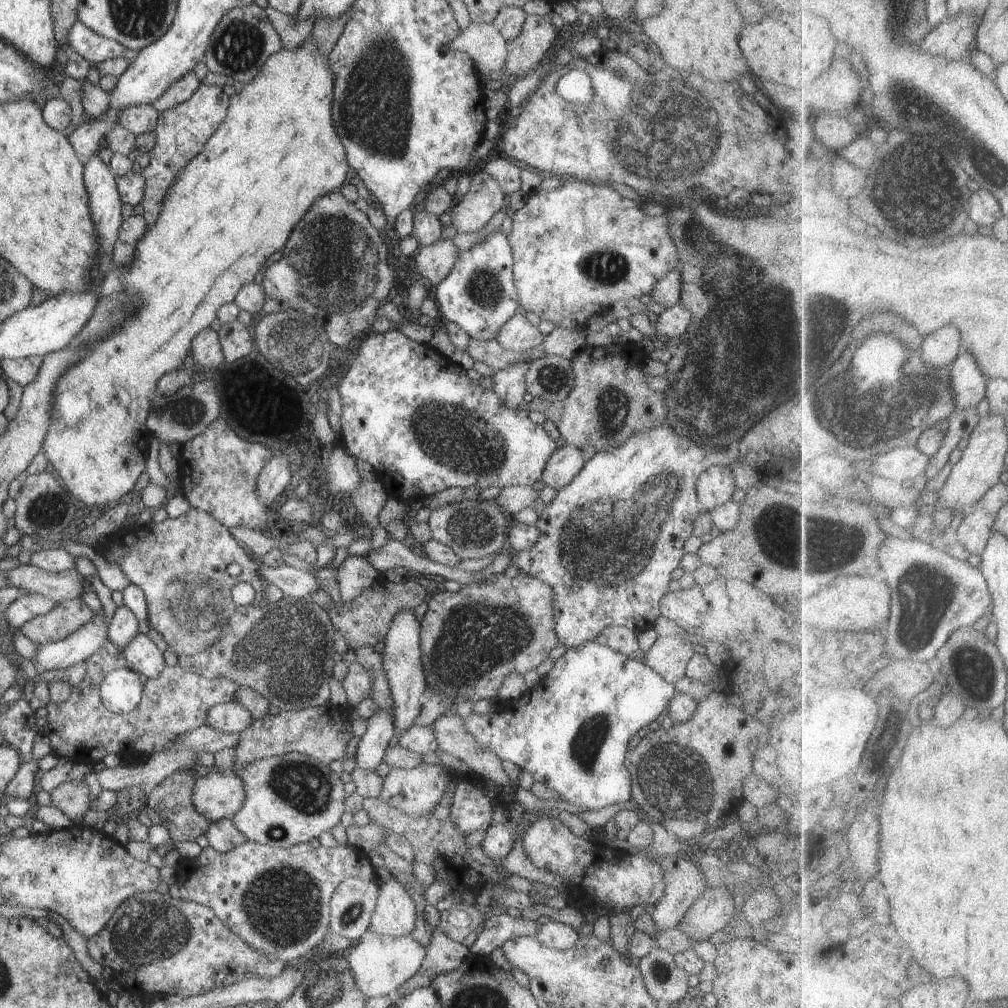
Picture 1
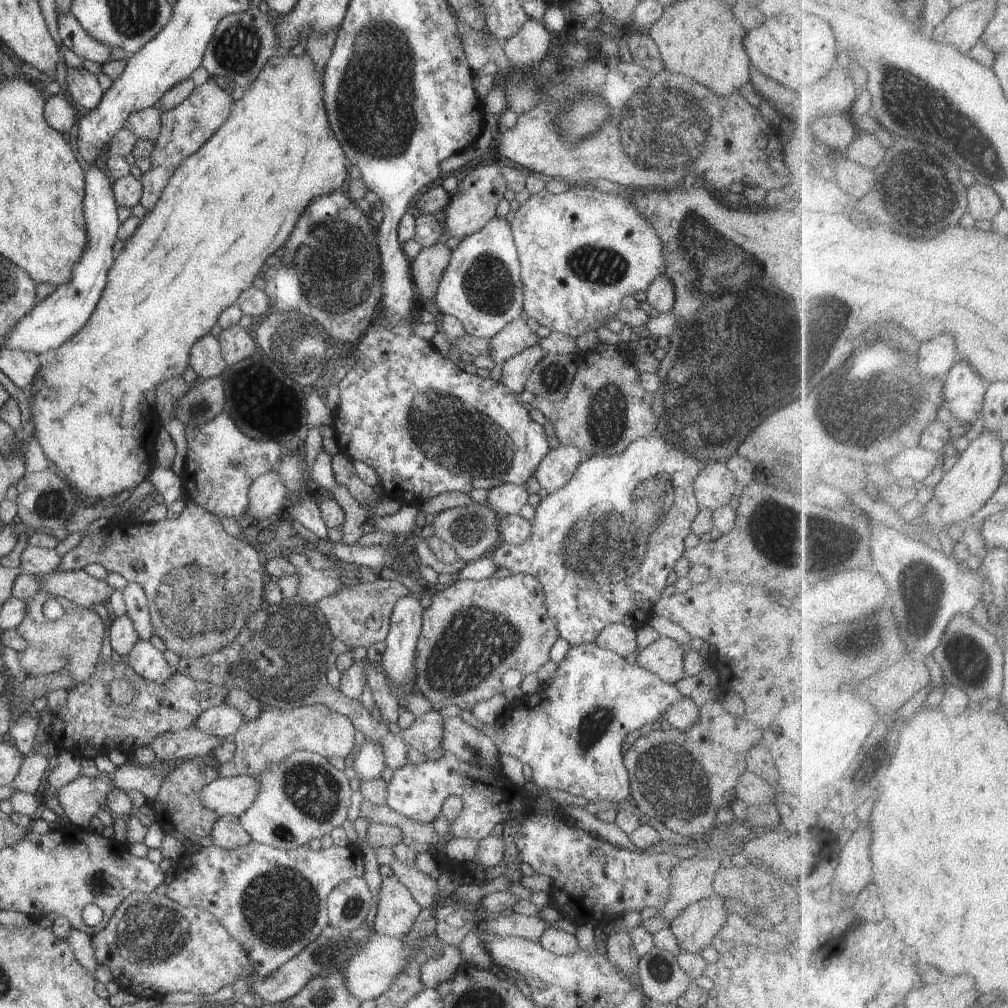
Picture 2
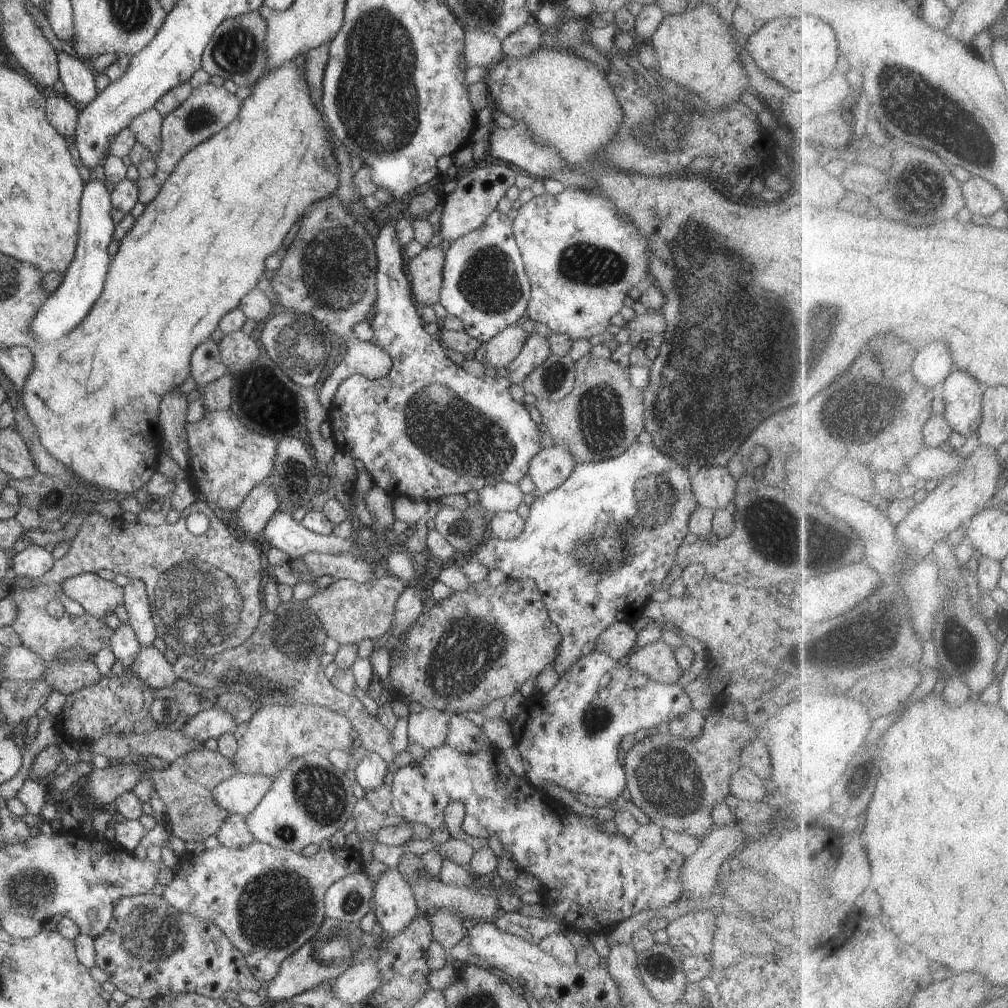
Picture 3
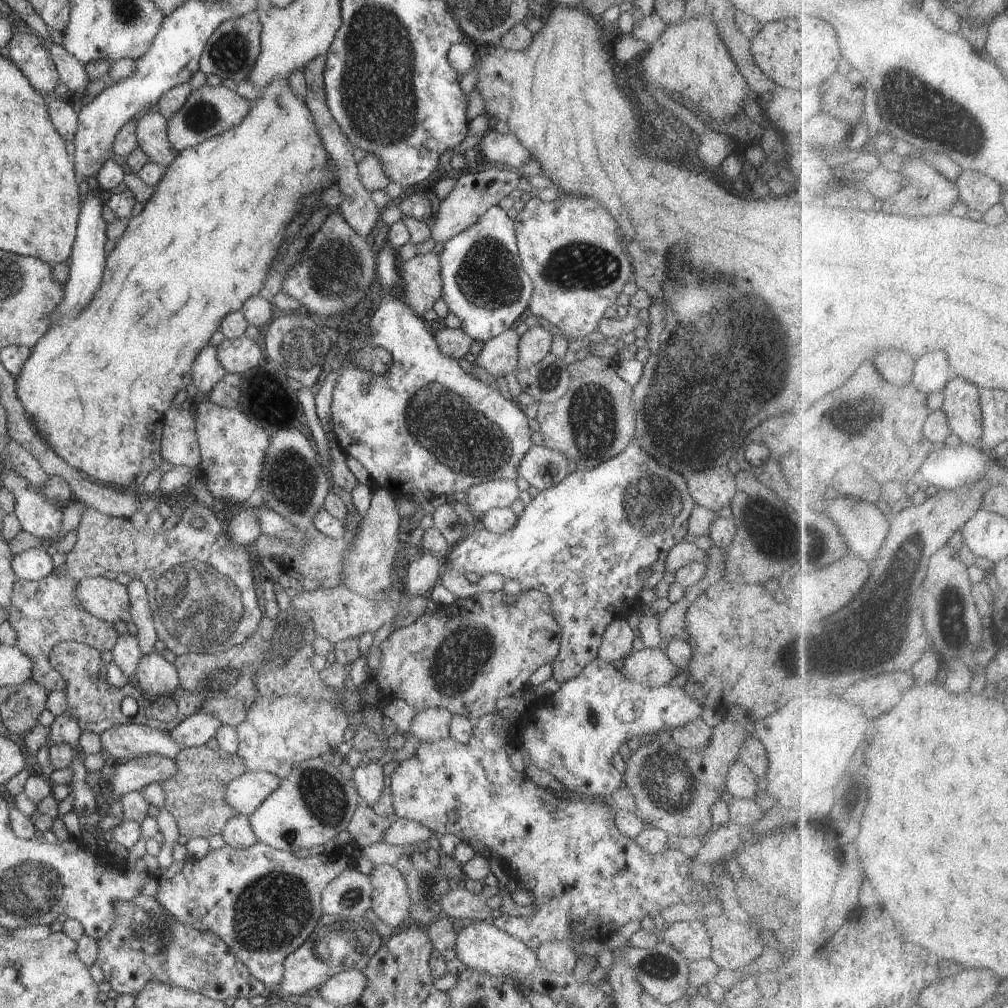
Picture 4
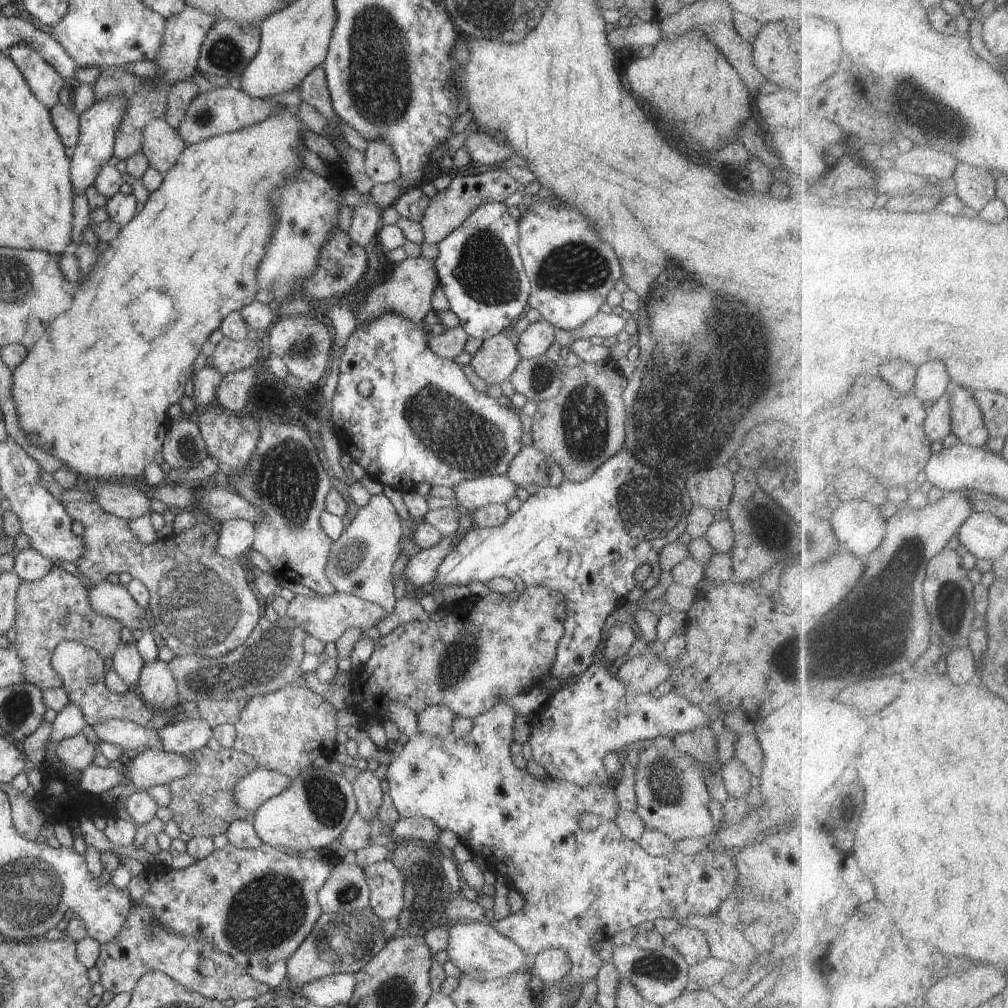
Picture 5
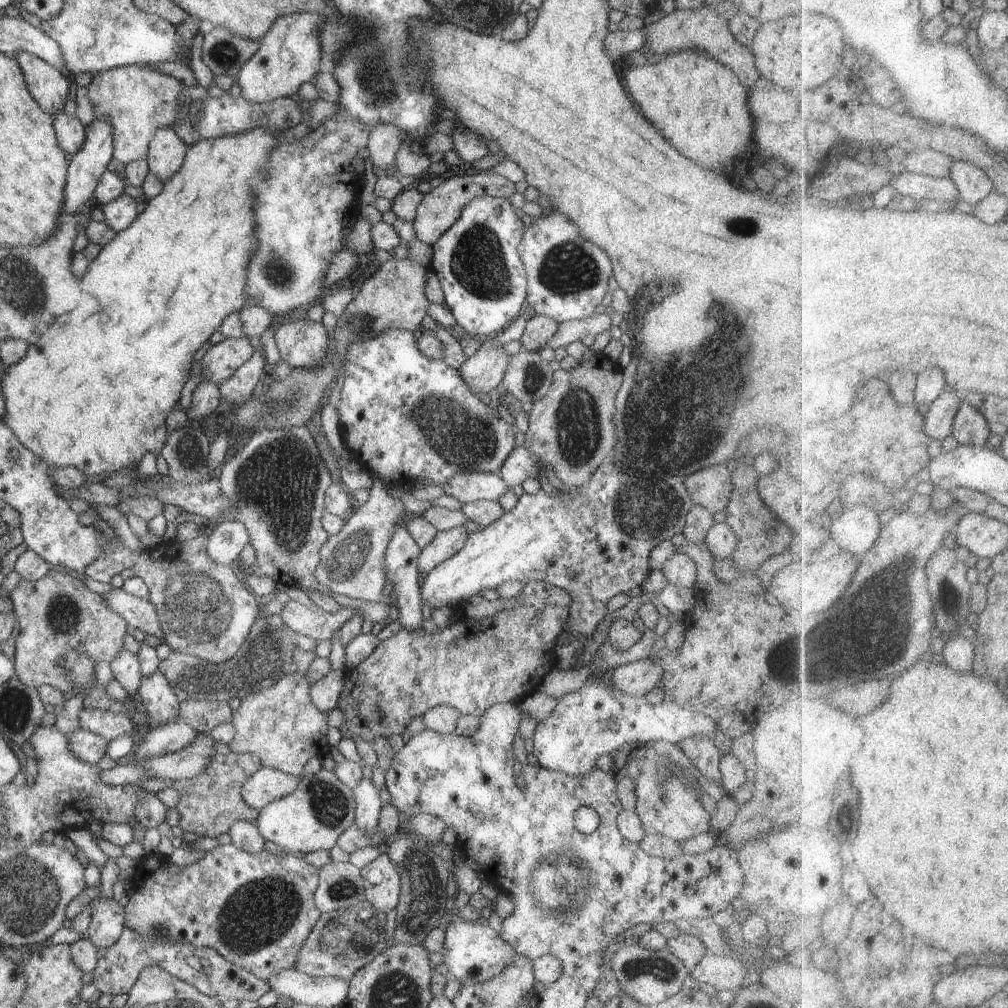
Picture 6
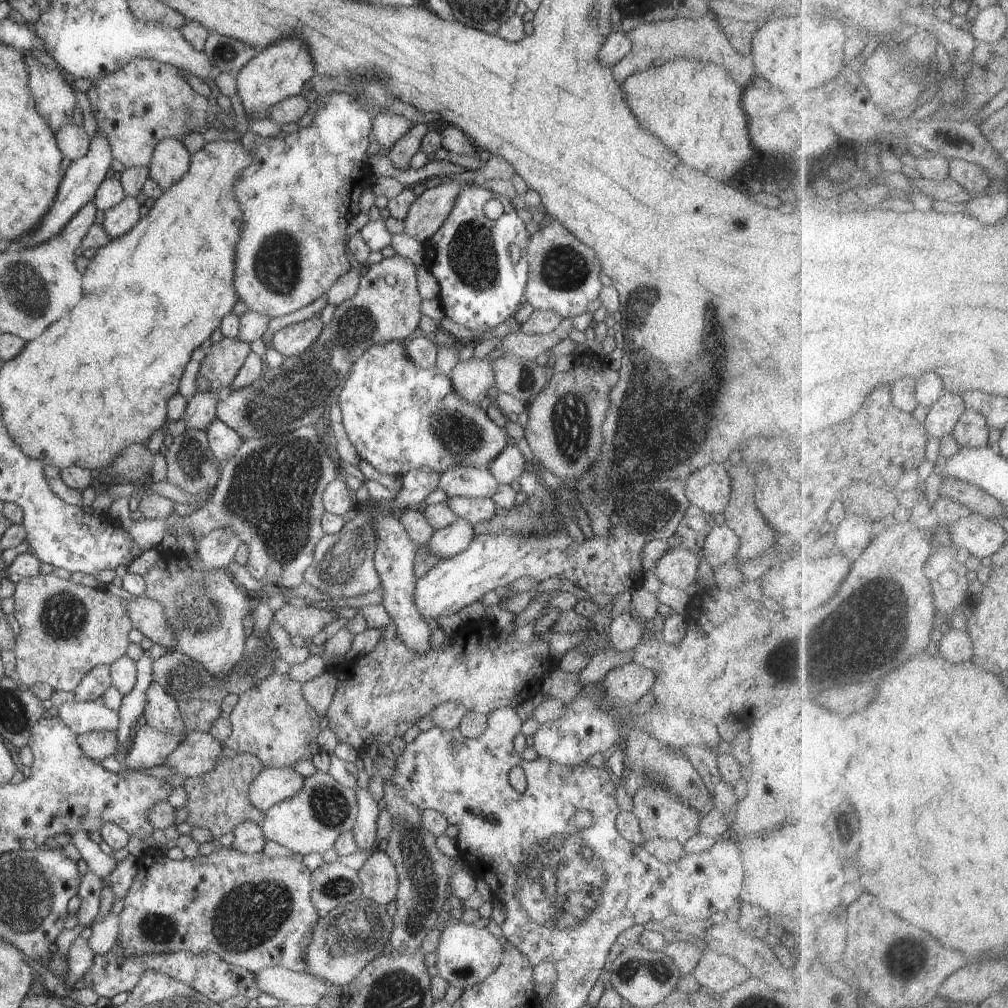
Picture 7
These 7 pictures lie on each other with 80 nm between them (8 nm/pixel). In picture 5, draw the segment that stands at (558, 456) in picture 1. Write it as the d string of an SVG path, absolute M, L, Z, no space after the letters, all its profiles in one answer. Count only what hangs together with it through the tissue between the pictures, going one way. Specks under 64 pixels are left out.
M530 446L523 448L511 460L505 476L517 487L526 488L528 485L536 484L538 487L558 487L565 482L560 466L551 458L546 457L540 450Z

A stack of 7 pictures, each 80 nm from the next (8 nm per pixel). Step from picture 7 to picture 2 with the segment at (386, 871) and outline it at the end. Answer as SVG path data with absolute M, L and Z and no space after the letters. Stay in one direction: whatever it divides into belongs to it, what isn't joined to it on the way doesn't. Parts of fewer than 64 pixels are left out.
M396 875L382 879L374 931L402 939L411 931L421 906Z

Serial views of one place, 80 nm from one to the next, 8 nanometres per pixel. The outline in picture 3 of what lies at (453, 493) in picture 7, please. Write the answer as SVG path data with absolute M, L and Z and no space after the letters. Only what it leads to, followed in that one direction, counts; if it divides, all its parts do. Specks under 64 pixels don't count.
M500 481L493 485L483 486L476 492L478 493L476 503L479 503L488 515L500 511L515 511L523 503L524 493L519 483Z

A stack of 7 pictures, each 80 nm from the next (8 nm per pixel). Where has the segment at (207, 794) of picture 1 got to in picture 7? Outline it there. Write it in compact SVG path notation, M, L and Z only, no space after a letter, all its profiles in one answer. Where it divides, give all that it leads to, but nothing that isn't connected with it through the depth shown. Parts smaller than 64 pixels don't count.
M265 768L252 780L248 798L264 814L276 804L292 799L304 787L305 778L292 768Z

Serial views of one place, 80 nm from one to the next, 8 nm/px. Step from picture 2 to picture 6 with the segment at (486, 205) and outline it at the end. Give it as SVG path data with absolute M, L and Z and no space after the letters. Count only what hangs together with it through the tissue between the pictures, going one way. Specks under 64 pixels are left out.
M481 171L478 174L470 176L452 176L440 186L432 188L428 194L424 195L422 202L416 210L416 218L414 218L414 230L420 242L432 245L438 241L438 238L450 228L454 226L454 222L460 218L462 210L466 208L468 202L474 202L474 198L482 198L482 196L510 198L516 192L516 184L510 182L491 171Z

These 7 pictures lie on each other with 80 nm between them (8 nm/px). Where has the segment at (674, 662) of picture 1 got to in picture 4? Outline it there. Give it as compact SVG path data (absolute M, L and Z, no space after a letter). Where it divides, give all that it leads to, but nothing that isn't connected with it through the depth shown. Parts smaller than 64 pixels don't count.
M644 647L624 660L620 672L623 677L632 682L642 683L642 686L656 688L668 685L672 678L680 672L666 656L664 650L658 647Z

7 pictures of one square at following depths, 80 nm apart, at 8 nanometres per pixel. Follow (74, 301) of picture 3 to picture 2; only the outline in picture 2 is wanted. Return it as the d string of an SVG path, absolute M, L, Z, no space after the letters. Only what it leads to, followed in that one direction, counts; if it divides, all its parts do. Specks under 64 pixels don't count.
M89 164L90 168L84 172L85 195L83 198L83 213L87 234L87 245L74 265L72 276L68 282L58 285L52 294L37 304L28 314L25 314L9 332L1 343L1 349L16 349L40 354L58 348L63 342L72 338L89 321L93 314L102 291L107 283L107 272L113 265L114 250L112 246L116 242L118 220L118 205L116 204L113 188L106 174Z

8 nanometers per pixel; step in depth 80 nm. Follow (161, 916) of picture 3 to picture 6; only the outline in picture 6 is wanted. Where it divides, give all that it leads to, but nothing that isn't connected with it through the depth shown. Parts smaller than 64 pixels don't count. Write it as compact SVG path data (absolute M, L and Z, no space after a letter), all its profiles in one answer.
M130 926L124 928L118 942L114 942L113 946L100 949L98 957L97 966L92 972L92 983L100 992L114 997L130 992L142 970L147 967L162 968L171 976L194 986L200 993L213 997L222 1004L230 1000L258 1001L271 990L266 981L260 980L244 968L231 964L212 948L191 946L186 942L150 942L146 938L140 938L138 932L134 932Z

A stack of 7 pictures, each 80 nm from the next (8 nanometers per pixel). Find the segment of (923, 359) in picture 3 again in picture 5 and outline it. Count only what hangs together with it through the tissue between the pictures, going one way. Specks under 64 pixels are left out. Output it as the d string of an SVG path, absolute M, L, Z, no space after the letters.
M930 362L920 368L916 394L926 402L934 402L948 392L950 384L952 376L948 372L948 366L944 362Z

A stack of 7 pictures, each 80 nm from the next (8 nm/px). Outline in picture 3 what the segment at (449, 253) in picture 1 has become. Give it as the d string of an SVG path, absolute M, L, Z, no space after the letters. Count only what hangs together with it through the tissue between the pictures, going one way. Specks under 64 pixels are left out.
M424 247L408 264L410 290L418 306L439 302L445 251L440 247Z

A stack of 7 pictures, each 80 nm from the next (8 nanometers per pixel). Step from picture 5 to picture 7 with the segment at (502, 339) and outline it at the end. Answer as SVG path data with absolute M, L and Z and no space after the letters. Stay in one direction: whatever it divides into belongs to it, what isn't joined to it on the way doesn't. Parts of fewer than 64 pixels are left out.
M484 356L459 362L450 372L450 380L454 392L462 400L468 400L470 404L479 404L487 398L488 390L495 386L496 376L492 360L489 360L489 356Z

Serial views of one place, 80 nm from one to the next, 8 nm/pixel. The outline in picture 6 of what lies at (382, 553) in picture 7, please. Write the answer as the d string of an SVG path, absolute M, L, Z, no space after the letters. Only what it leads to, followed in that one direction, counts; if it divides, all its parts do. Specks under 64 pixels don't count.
M405 523L396 526L394 534L392 534L392 540L388 544L388 550L386 550L386 558L384 558L384 572L386 572L386 578L394 584L394 596L396 596L396 606L398 606L398 620L402 624L401 628L406 630L422 630L422 622L424 622L422 614L422 600L420 595L420 583L422 578L418 574L418 558L421 552L421 548L418 547L412 536L407 532Z

